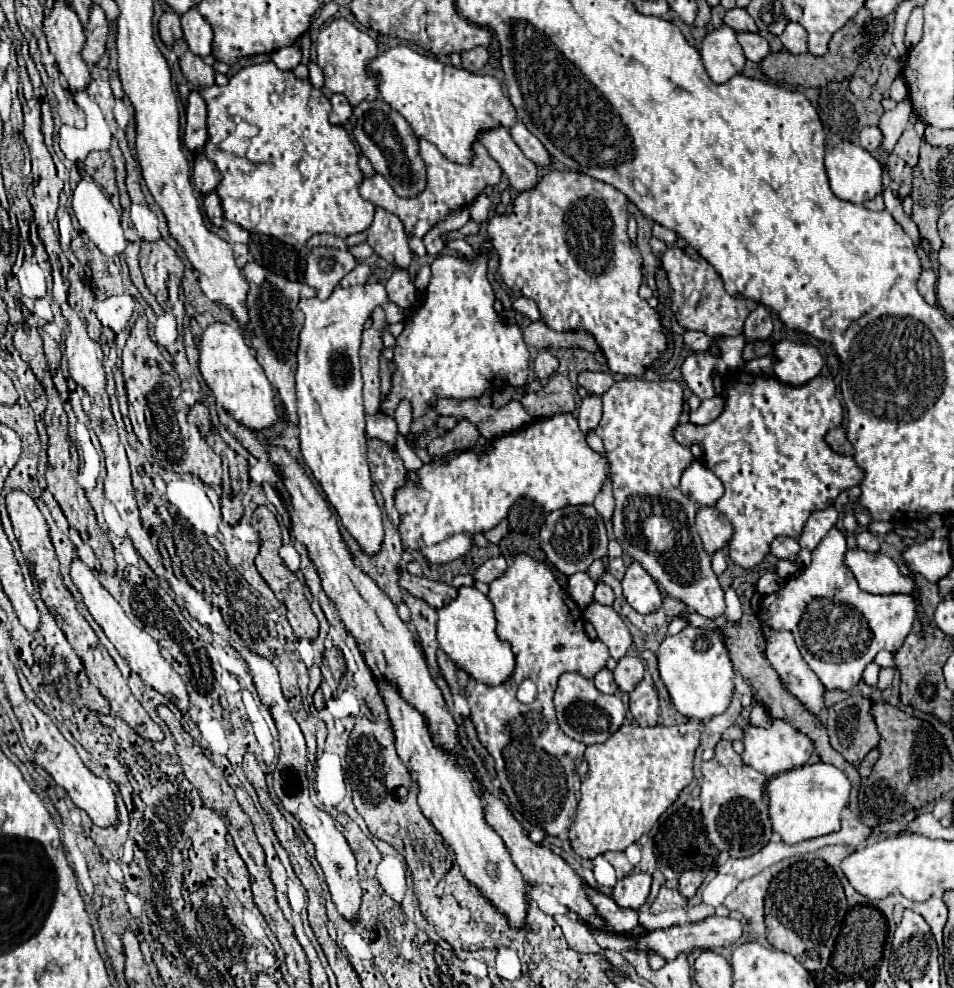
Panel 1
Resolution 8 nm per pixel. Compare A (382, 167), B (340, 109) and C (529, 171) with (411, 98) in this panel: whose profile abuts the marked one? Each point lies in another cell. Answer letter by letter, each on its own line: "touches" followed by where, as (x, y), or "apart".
A: touches (399, 114)
B: apart
C: touches (490, 128)

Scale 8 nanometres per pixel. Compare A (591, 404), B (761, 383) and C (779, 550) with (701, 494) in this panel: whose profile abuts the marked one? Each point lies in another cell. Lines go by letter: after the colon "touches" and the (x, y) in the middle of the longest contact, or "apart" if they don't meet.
A: apart
B: touches (718, 477)
C: apart

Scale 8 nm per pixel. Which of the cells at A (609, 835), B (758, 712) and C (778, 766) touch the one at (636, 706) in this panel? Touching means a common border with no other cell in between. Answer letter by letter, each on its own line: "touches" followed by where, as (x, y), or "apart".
A: touches (643, 726)
B: apart
C: apart

